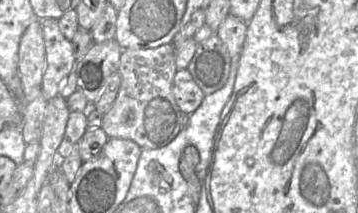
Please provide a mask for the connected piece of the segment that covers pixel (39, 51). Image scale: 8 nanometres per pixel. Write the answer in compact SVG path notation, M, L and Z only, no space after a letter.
M41 21L32 22L21 37L18 70L24 94L30 95L32 89L41 88L46 68L46 50Z

